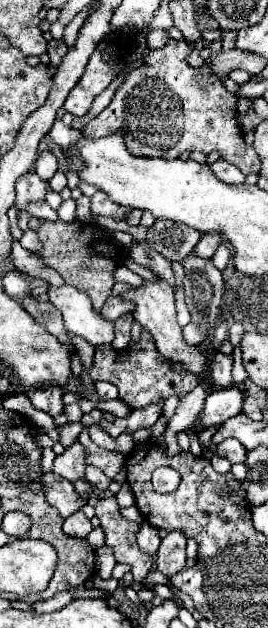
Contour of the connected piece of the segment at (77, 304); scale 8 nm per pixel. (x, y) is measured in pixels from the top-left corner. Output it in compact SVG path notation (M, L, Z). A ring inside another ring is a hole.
M63 286L51 288L47 294L51 304L63 312L65 330L83 336L93 346L109 344L115 338L115 324L93 310L91 298L83 290L75 286Z

